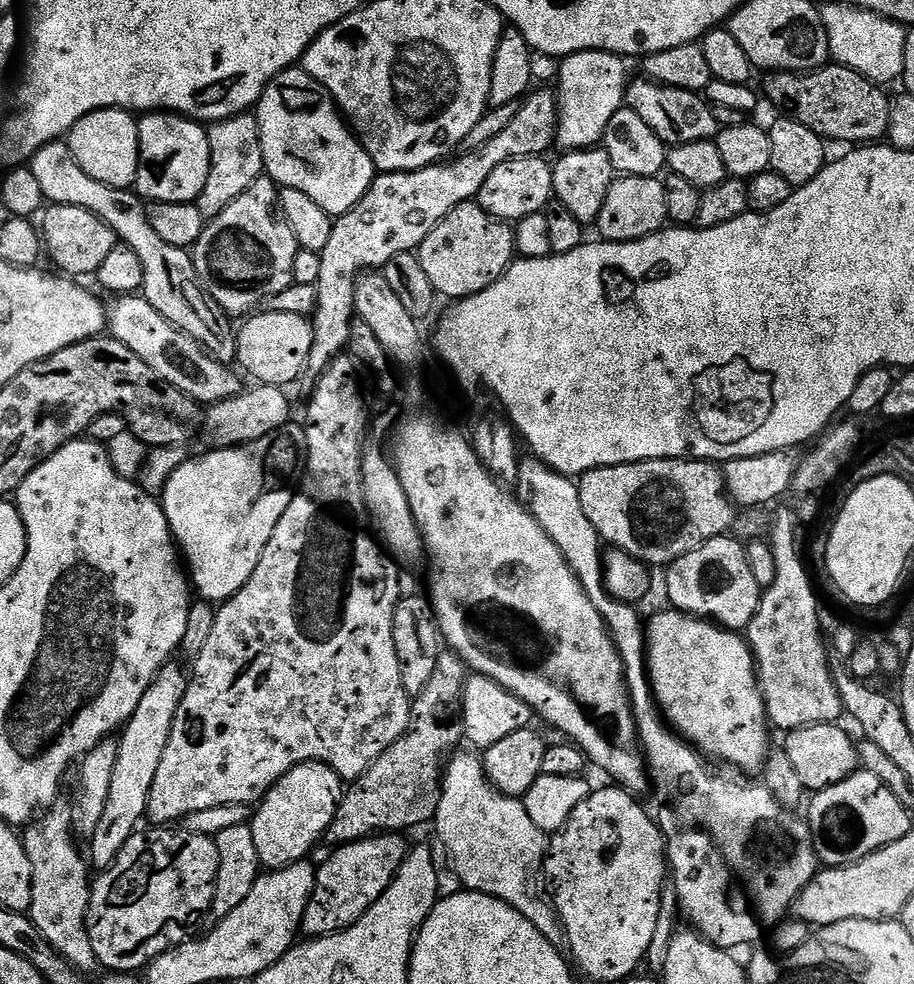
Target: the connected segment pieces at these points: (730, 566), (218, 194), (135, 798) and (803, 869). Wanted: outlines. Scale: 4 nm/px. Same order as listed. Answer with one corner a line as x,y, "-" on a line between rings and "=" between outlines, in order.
728,534
716,536
667,565
668,600
677,612
689,612
721,628
744,630
758,610
762,589
750,570
745,545
732,538
=
255,115
231,116
225,120
215,121
208,128
210,142
210,174
206,178
206,186
202,186
202,194
194,203
205,222
218,218
232,202
242,198
250,186
264,171
264,155
262,142
=
176,662
165,664
164,669
156,675
154,682
146,690
146,694
142,694
138,710
134,710
134,714
122,729
122,735
118,740
120,750
114,766
114,778
110,778
110,798
106,802
106,810
102,810
102,822
98,822
98,830
94,830
90,838
89,844
92,845
86,848
91,863
95,867
97,864
97,869
111,868
128,839
132,837
132,833
137,831
139,824
136,823
140,819
145,819
150,786
154,786
158,762
162,762
166,742
170,742
170,730
174,726
178,706
186,694
189,683
189,677
184,677
183,670
=
528,458
520,465
520,480
519,487
524,487
528,491
528,500
526,499
526,507
532,516
542,526
542,530
546,530
546,534
550,534
550,538
554,542
554,546
558,546
558,550
562,550
562,554
566,558
566,562
571,566
572,573
576,575
578,580
582,582
582,586
586,590
586,594
590,598
590,602
594,602
594,606
598,610
598,614
602,614
604,625
608,627
608,634
612,637
612,645
616,648
616,653
620,655
620,661
624,663
624,683
628,685
628,700
632,704
632,713
636,719
636,735
639,739
641,749
644,754
644,762
648,766
648,775
650,777
650,792
651,795
656,795
656,812
654,808
654,819
660,826
660,832
664,836
666,845
666,864
670,869
670,884
676,887
676,900
680,903
680,908
686,915
692,919
691,927
699,932
705,940
715,944
718,948
725,950
736,950
739,944
752,944
760,936
760,920
765,920
769,926
775,925
777,921
787,913
790,908
790,901
795,897
796,893
804,888
816,876
817,872
821,871
822,861
816,854
816,845
812,843
812,829
808,827
808,821
803,815
795,816
797,813
791,808
785,808
783,804
778,802
778,798
774,798
774,794
768,785
763,782
757,782
755,779
749,778
745,773
729,767
721,767
721,772
716,772
712,776
709,761
701,756
691,744
685,742
665,721
662,719
662,713
656,706
656,697
652,694
652,686
648,683
648,670
646,667
646,624
636,613
637,609
633,605
624,603
623,600
616,600
608,592
607,586
604,584
604,552
602,551
602,541
599,534
594,530
594,526
590,526
590,518
586,518
586,513
582,510
582,498
580,497
579,483
573,477
564,476
560,472
555,472
549,464
545,464
543,460

